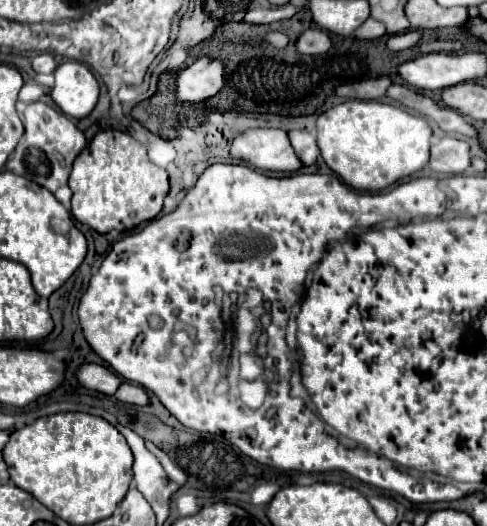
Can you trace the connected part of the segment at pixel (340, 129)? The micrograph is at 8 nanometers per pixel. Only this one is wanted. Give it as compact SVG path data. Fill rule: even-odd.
M346 100L324 114L318 116L318 148L324 162L352 188L358 190L384 190L394 182L422 170L430 160L430 138L432 128L422 116L414 116L398 106L384 102L366 102L366 100Z

